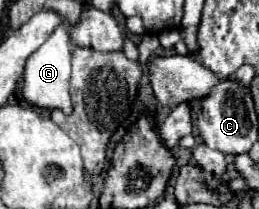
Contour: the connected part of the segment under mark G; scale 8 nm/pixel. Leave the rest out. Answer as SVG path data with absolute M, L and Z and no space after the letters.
M68 23L58 25L52 35L44 41L44 45L34 51L26 59L26 69L24 69L24 87L22 95L28 103L44 109L62 109L66 115L72 111L70 103L70 33L68 33Z

